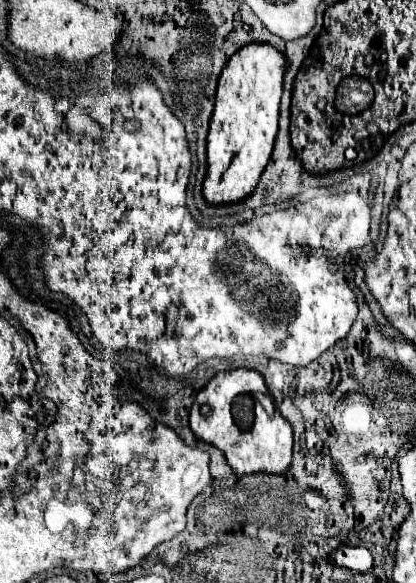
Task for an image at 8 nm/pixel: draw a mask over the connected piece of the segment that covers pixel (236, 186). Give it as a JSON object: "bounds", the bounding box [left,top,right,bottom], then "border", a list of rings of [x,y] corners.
{"bounds":[203,44,285,204],"border":[[[249,44],[237,50],[219,76],[215,108],[207,136],[207,174],[203,198],[213,204],[243,202],[257,188],[277,136],[279,100],[283,90],[285,58],[273,46]]]}

